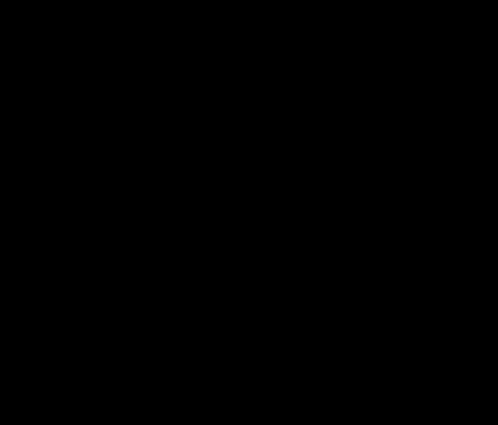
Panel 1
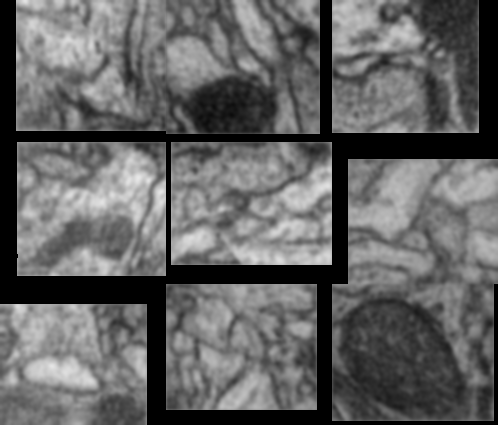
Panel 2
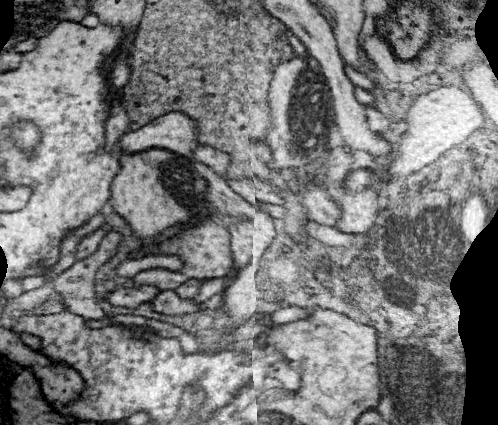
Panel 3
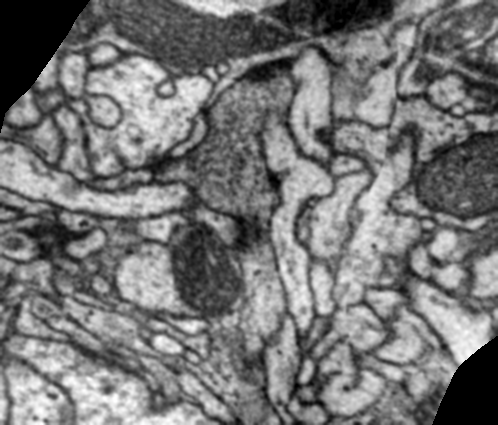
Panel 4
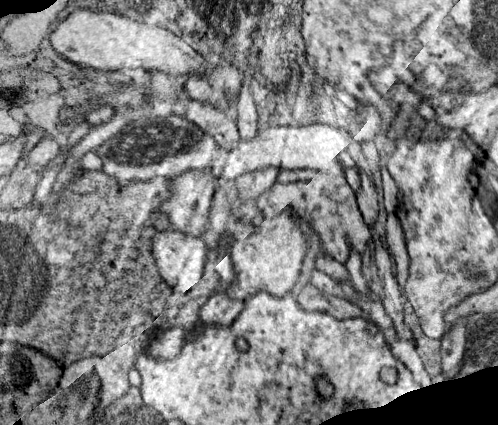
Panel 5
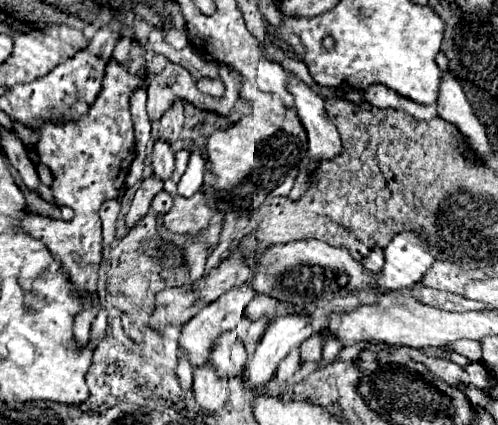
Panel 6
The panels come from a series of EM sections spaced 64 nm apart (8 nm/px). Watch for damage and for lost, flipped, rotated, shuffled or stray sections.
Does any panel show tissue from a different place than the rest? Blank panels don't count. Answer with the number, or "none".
none

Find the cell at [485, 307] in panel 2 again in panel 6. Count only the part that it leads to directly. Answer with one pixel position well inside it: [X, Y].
[472, 349]

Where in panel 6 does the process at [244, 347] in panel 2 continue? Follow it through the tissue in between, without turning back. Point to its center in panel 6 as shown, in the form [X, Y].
[249, 332]

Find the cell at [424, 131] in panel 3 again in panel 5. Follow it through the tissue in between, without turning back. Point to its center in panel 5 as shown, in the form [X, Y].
[98, 40]

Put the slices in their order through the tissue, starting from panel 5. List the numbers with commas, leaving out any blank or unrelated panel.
5, 3, 6, 4, 2

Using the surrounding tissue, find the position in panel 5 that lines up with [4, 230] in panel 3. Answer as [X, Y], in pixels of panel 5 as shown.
[353, 381]

